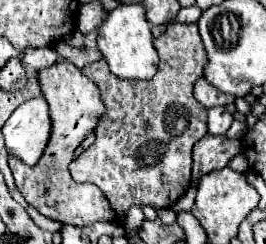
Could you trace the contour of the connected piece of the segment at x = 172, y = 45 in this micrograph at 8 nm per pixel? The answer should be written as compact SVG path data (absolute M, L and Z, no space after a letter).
M169 24L167 30L155 38L155 48L159 52L159 68L151 80L131 82L119 80L107 68L105 60L93 62L83 68L83 74L99 86L101 102L105 104L105 114L99 116L95 128L95 142L69 164L75 182L89 182L103 190L111 210L121 218L131 206L151 206L155 210L173 206L191 184L191 148L207 134L207 110L195 100L193 84L203 76L207 64L207 52L199 36L197 24Z

